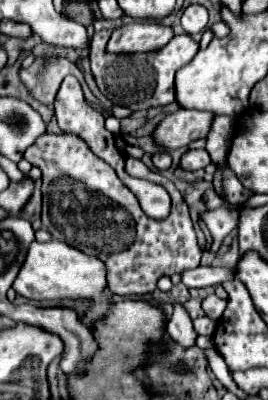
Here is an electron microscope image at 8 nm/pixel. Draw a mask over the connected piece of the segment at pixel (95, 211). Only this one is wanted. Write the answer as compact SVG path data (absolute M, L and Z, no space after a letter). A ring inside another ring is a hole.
M44 133L26 149L24 159L42 171L42 227L50 231L54 239L104 261L108 269L108 287L122 297L152 293L160 277L198 267L202 249L196 241L188 205L174 183L162 177L162 185L172 197L170 215L162 221L148 219L136 195L118 179L114 169L96 161L96 157L86 151L88 145L82 139L64 133Z

